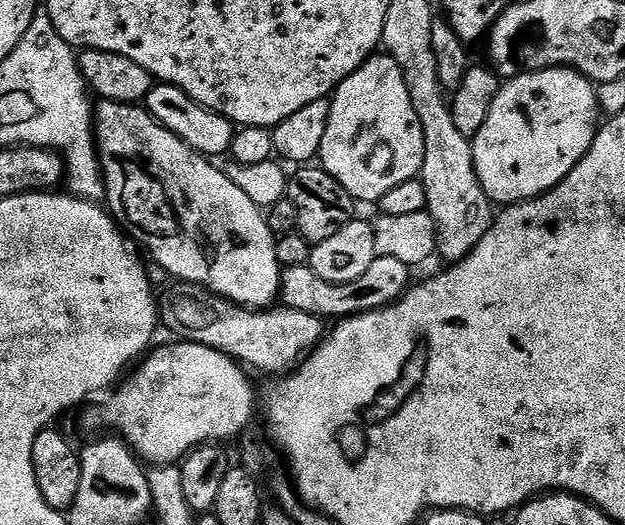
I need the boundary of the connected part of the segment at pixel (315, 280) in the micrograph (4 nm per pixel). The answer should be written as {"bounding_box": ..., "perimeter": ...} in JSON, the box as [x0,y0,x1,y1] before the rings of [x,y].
{"bounding_box":[279,257,411,319],"perimeter":[[[390,257],[375,258],[368,271],[359,275],[359,279],[351,279],[351,283],[329,283],[327,279],[321,279],[309,265],[284,267],[281,271],[279,297],[295,311],[307,311],[307,315],[322,319],[354,317],[357,313],[385,309],[396,303],[400,297],[404,297],[411,288],[409,273],[411,266]]]}

